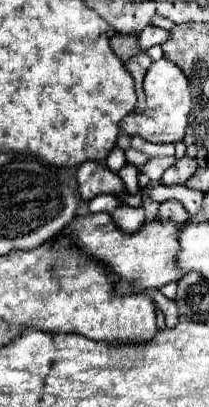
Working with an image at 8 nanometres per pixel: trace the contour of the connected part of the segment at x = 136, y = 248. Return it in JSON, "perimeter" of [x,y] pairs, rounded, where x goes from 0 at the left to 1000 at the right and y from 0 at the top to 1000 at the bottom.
{"perimeter":[[[445,523],[407,533],[359,533],[340,553],[311,558],[359,587],[378,607],[397,607],[426,627],[483,636],[512,646],[550,676],[569,681],[569,715],[694,715],[694,710],[761,710],[818,690],[856,690],[876,681],[876,666],[856,666],[856,651],[837,646],[856,622],[856,548],[799,548],[799,543],[713,543],[694,548],[656,572],[589,572],[531,528],[512,523]]]}

